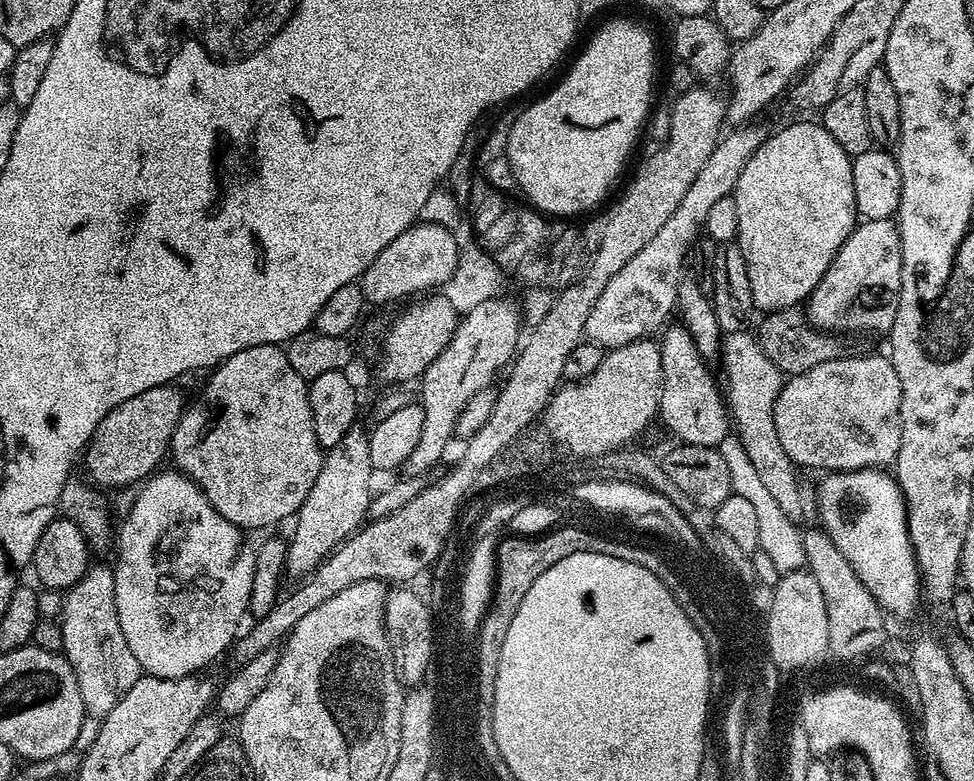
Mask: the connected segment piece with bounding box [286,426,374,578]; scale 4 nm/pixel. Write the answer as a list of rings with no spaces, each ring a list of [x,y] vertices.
[[[354,426],[346,434],[346,438],[342,438],[342,442],[338,442],[338,446],[327,449],[322,470],[318,474],[318,478],[314,482],[306,502],[294,517],[296,533],[287,541],[286,572],[289,577],[292,575],[304,578],[315,572],[353,532],[357,531],[365,523],[368,516],[368,507],[374,495],[372,476],[374,477],[374,469],[370,462],[368,432],[365,429],[360,429],[360,426]]]

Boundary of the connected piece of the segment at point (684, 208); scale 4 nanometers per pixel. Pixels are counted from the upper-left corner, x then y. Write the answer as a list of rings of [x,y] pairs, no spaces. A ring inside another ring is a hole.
[[[736,126],[725,131],[716,141],[710,158],[706,158],[706,166],[698,170],[698,178],[694,178],[694,186],[686,190],[682,202],[678,202],[678,210],[670,214],[669,220],[662,225],[662,230],[606,282],[606,288],[586,318],[585,337],[591,343],[600,345],[605,350],[621,348],[659,333],[665,327],[668,315],[673,315],[676,308],[676,295],[682,277],[685,275],[684,259],[688,256],[688,247],[697,243],[704,232],[704,223],[710,209],[720,199],[732,196],[738,186],[738,178],[742,178],[742,170],[746,170],[746,162],[766,139],[766,132],[753,126]]]

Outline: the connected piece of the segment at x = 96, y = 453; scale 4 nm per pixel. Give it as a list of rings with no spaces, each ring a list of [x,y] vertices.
[[[166,383],[144,390],[142,394],[120,402],[102,418],[82,456],[82,462],[84,460],[95,485],[107,488],[113,483],[118,486],[128,486],[138,481],[141,483],[156,470],[154,468],[163,456],[165,459],[177,422],[181,420],[186,407],[184,394],[176,386]]]

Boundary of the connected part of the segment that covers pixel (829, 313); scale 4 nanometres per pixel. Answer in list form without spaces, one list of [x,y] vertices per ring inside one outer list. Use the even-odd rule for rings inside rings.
[[[864,220],[857,223],[848,240],[838,250],[832,265],[818,282],[806,301],[806,315],[813,328],[824,334],[834,332],[891,333],[900,305],[900,279],[902,278],[902,250],[900,230],[892,220]]]

